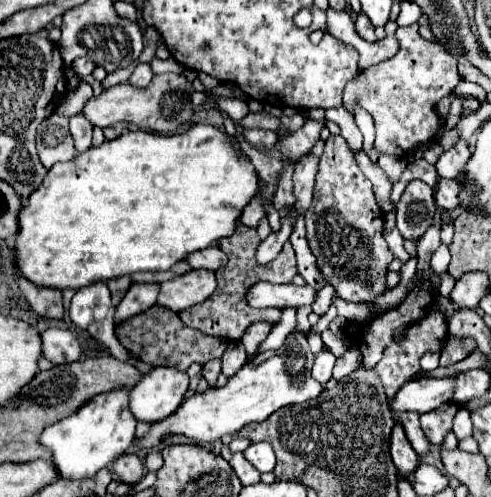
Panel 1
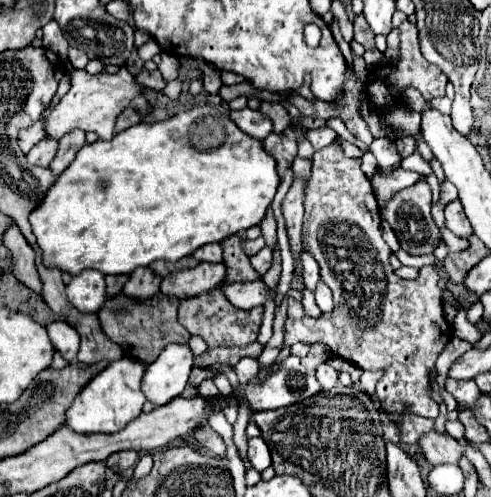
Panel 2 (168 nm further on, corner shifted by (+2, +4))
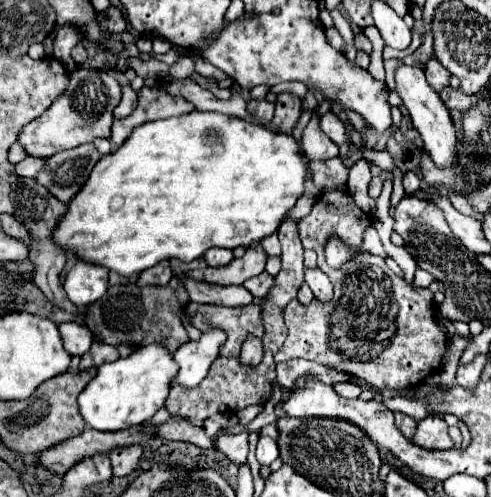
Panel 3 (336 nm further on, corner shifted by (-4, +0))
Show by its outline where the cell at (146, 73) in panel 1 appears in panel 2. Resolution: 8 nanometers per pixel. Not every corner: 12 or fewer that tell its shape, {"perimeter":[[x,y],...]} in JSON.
{"perimeter":[[140,70],[136,82],[152,90],[164,88],[164,78],[158,70]]}

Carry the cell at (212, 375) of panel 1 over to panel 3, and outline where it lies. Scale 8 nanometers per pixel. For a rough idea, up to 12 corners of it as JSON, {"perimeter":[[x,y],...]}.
{"perimeter":[[218,434],[216,448],[236,466],[246,462],[248,434]]}

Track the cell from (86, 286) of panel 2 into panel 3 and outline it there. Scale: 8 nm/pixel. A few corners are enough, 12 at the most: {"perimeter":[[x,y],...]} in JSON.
{"perimeter":[[78,262],[64,290],[76,306],[106,294],[108,270]]}

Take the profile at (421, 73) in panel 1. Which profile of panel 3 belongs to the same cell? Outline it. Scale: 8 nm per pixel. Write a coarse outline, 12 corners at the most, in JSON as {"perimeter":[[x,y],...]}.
{"perimeter":[[434,56],[424,64],[424,74],[436,92],[450,86],[450,76]]}

